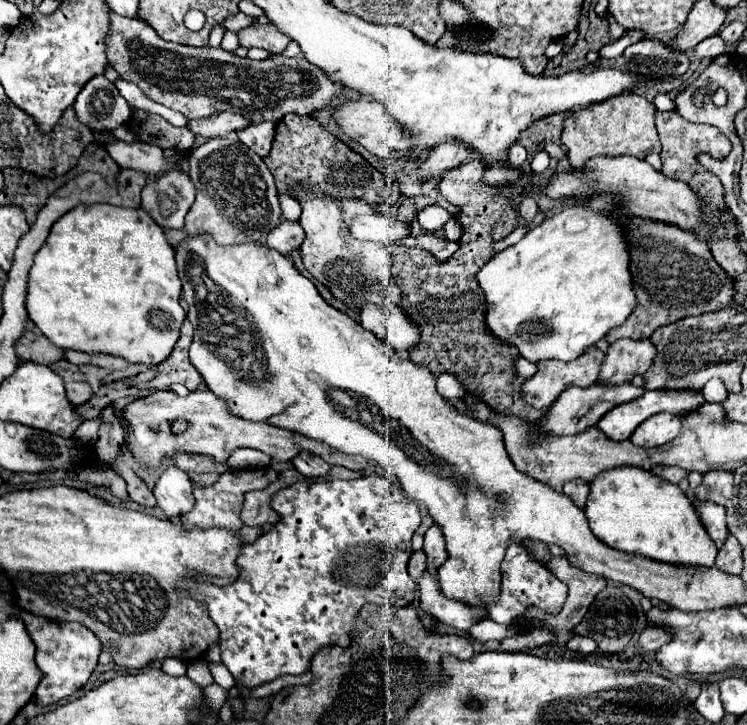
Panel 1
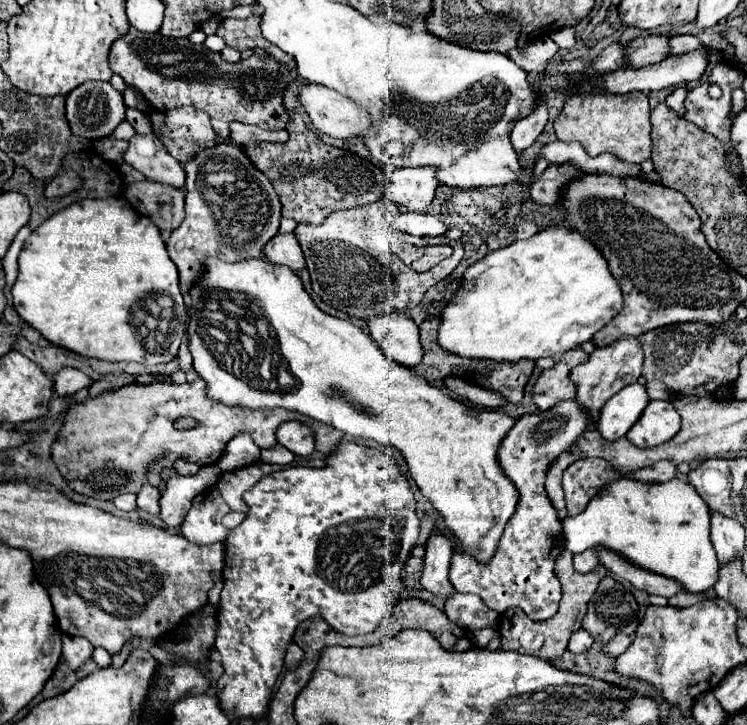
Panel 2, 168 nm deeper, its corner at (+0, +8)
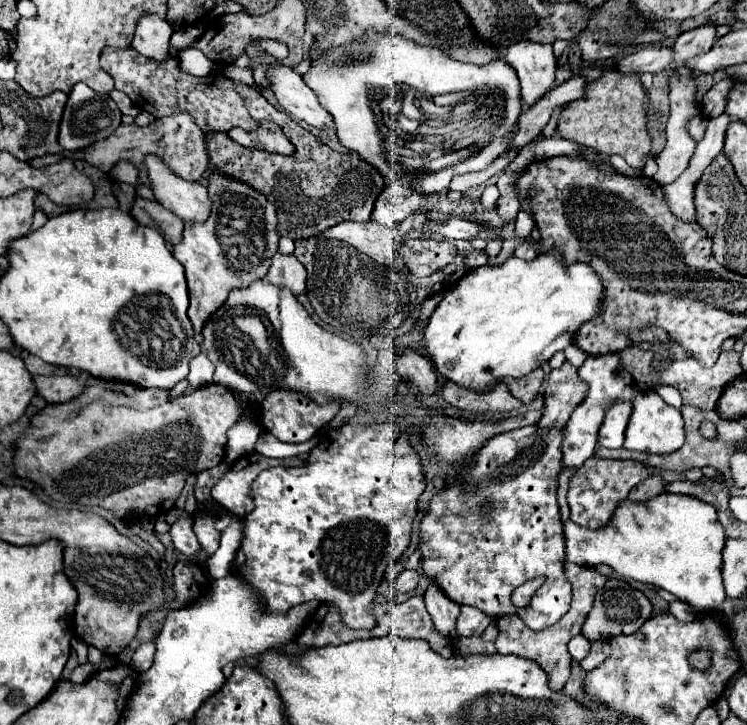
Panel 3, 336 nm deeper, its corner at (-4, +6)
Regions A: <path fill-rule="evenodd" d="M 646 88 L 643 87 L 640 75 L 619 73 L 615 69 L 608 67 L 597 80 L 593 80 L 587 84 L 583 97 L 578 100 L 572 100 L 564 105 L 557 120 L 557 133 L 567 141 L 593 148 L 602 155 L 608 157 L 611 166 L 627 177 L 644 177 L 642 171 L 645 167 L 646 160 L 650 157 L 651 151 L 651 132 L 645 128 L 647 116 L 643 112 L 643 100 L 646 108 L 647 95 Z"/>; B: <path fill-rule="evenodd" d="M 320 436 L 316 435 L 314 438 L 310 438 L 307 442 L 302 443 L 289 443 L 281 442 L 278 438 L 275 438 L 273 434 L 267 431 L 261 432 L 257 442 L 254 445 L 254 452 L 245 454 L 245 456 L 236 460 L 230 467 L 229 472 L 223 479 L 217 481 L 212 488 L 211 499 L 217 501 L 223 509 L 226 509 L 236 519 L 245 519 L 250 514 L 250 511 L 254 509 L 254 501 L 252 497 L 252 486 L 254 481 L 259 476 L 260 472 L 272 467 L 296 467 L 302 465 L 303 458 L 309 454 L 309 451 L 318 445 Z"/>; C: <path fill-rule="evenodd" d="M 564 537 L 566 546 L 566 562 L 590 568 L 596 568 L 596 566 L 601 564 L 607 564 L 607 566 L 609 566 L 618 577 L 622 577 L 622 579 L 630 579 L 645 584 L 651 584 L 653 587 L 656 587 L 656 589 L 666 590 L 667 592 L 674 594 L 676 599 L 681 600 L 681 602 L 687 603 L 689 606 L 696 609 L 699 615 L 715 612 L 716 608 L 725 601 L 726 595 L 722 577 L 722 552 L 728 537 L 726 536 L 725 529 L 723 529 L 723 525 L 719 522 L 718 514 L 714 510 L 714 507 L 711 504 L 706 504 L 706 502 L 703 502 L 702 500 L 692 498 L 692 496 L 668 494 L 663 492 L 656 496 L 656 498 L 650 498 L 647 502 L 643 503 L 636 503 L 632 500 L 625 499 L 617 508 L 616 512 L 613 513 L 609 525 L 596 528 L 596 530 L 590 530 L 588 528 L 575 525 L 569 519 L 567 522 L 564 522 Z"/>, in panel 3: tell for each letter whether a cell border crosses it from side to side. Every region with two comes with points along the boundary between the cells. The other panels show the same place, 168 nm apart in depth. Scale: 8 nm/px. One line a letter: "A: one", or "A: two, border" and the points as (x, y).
A: two, border (607, 156), (615, 154), (620, 156), (630, 166), (641, 169)
B: two, border (254, 451), (256, 450), (269, 457), (300, 457)
C: one

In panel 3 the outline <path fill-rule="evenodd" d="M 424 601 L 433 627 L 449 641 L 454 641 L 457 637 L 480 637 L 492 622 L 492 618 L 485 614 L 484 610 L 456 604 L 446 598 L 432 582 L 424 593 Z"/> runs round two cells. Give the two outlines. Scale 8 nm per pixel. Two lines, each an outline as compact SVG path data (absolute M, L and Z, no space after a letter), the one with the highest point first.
M432 582L424 593L424 601L435 630L441 636L448 638L449 641L454 641L458 637L456 623L460 613L460 605L446 598L445 594Z
M460 605L460 613L456 623L456 635L458 637L480 637L492 618L485 614L484 610L478 610L474 606Z

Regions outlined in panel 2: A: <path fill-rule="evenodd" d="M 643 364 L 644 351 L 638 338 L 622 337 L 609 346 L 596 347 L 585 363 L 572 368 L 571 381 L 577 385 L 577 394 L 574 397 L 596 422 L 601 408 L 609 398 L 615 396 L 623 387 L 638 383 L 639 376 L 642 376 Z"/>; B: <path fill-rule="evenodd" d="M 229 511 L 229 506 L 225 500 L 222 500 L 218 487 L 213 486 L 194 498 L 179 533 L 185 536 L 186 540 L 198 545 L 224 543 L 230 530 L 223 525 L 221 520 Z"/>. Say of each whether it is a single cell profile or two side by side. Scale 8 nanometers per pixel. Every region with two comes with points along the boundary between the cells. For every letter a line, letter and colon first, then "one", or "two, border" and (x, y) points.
A: one
B: one

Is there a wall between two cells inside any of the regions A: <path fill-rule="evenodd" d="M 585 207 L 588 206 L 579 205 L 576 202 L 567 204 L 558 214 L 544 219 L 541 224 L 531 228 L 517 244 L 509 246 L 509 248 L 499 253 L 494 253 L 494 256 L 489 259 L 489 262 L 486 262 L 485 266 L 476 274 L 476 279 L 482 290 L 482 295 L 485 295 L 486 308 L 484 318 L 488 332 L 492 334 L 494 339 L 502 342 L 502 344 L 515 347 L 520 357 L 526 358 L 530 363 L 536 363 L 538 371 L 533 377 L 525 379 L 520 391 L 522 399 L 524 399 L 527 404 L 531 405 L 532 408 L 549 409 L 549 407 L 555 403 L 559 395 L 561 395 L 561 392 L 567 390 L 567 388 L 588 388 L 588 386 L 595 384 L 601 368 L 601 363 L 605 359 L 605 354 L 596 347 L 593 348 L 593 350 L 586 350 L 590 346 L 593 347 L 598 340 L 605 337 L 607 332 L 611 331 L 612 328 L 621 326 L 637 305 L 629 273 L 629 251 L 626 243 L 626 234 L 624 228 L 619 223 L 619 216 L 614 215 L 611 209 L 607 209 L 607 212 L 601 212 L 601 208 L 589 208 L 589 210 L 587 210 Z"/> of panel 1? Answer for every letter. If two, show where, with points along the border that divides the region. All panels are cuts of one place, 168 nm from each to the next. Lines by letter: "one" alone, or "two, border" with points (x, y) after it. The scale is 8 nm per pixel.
A: two, border (585, 350), (581, 355), (568, 361), (548, 358), (536, 363)

